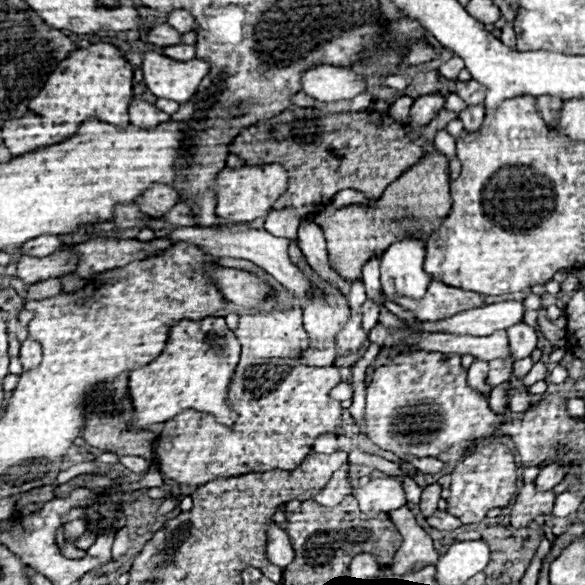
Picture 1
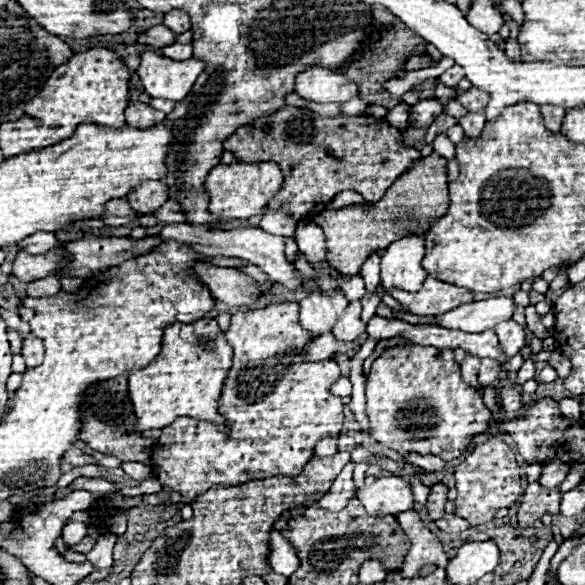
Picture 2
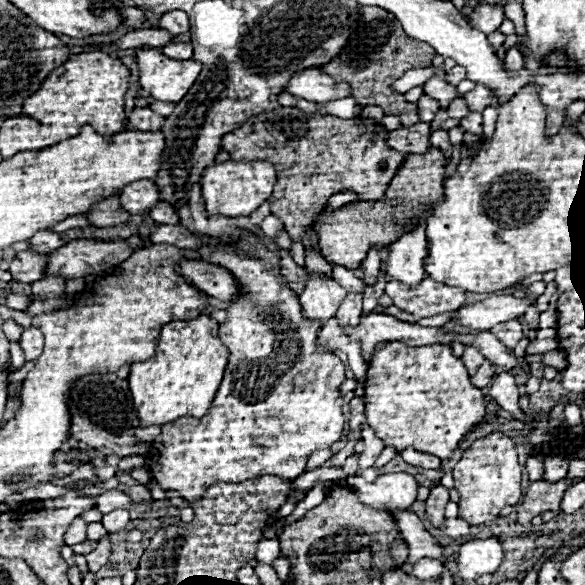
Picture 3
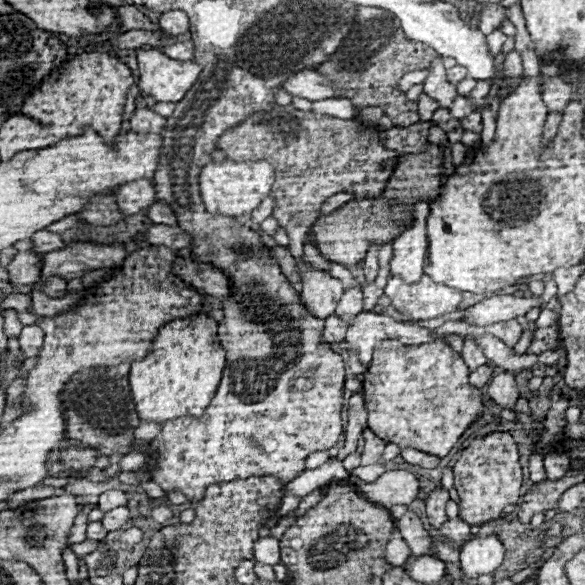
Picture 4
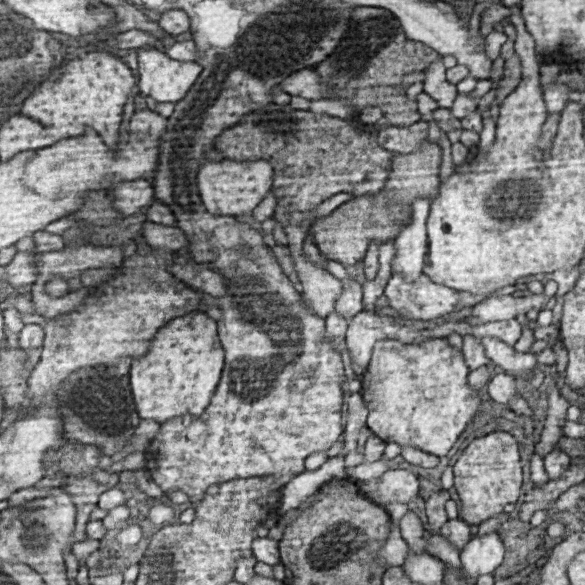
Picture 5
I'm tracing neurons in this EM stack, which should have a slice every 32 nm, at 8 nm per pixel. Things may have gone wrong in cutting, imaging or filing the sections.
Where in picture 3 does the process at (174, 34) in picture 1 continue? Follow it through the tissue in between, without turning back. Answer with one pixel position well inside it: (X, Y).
(158, 37)

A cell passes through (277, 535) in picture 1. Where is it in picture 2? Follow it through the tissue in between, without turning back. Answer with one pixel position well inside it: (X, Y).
(284, 560)

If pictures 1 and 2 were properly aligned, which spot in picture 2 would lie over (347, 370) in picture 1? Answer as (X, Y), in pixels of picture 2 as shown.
(345, 364)

